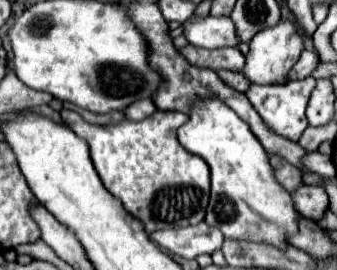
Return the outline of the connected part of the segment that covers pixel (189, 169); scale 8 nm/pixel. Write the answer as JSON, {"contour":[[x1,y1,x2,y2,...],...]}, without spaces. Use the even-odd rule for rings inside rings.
{"contour":[[62,110,60,116,76,136,88,142,94,168,106,190,120,198,130,214,144,222,148,234,164,228,192,226,204,220,210,198,210,170,200,156,186,152,176,138,176,130,188,120,188,114,156,110,140,122,122,120,114,126,88,124,72,110]]}

